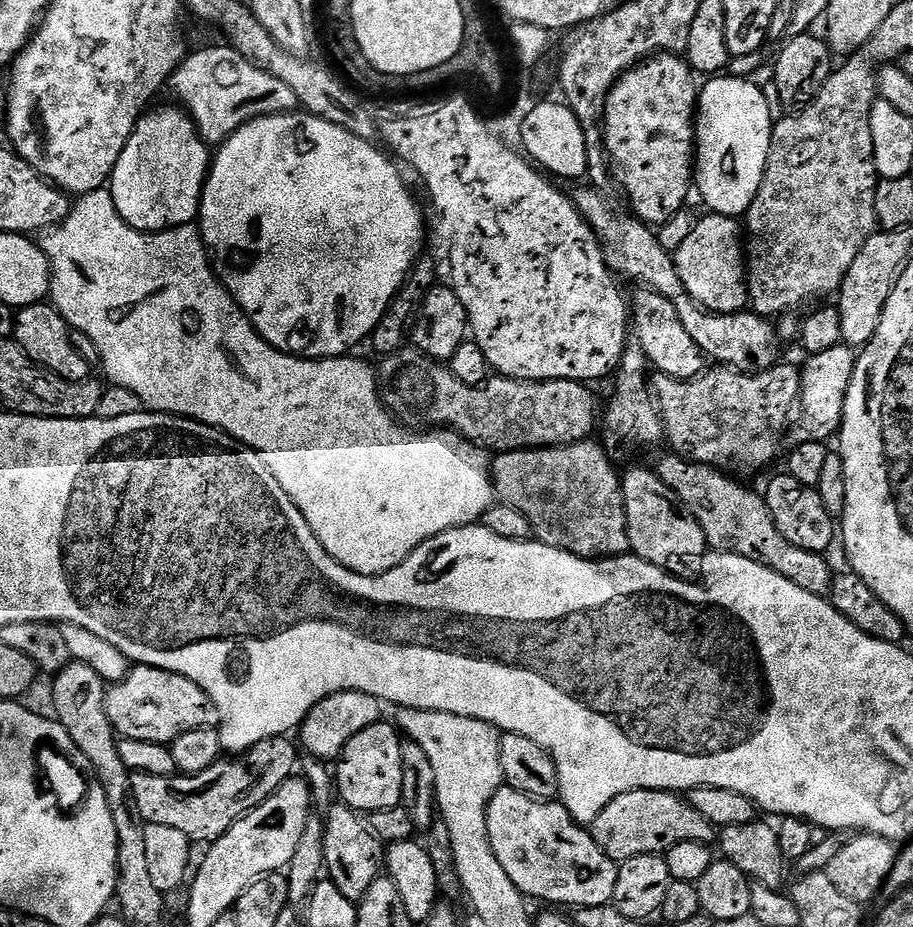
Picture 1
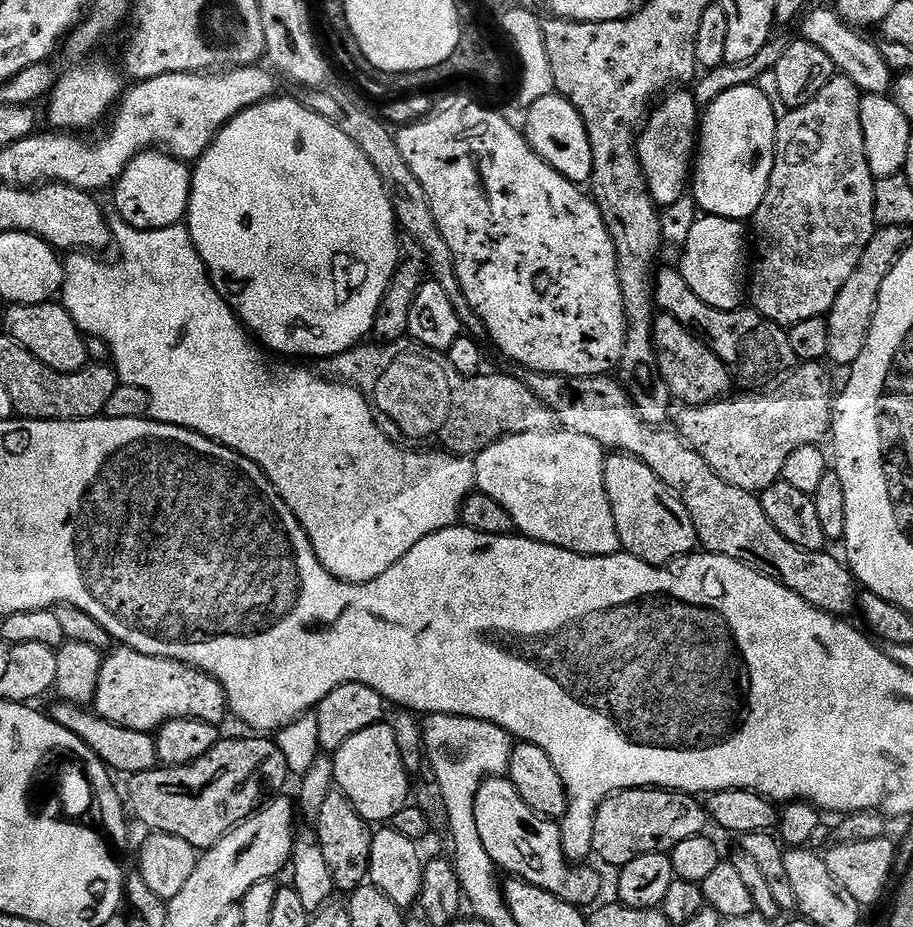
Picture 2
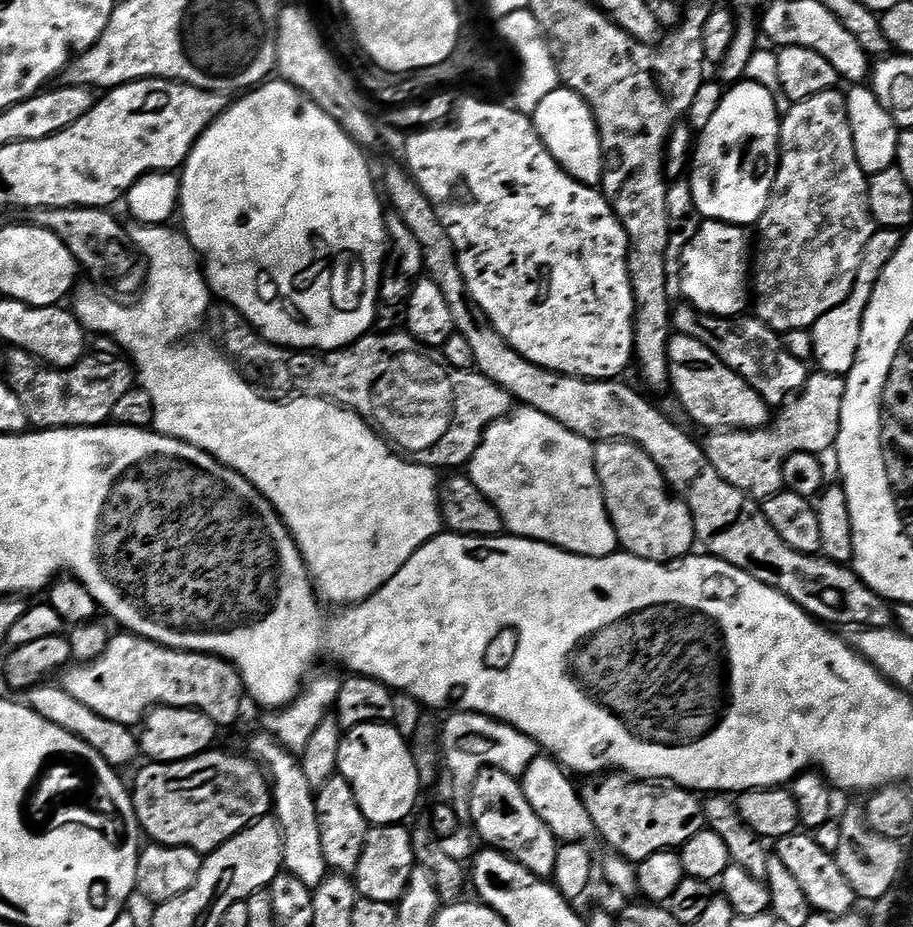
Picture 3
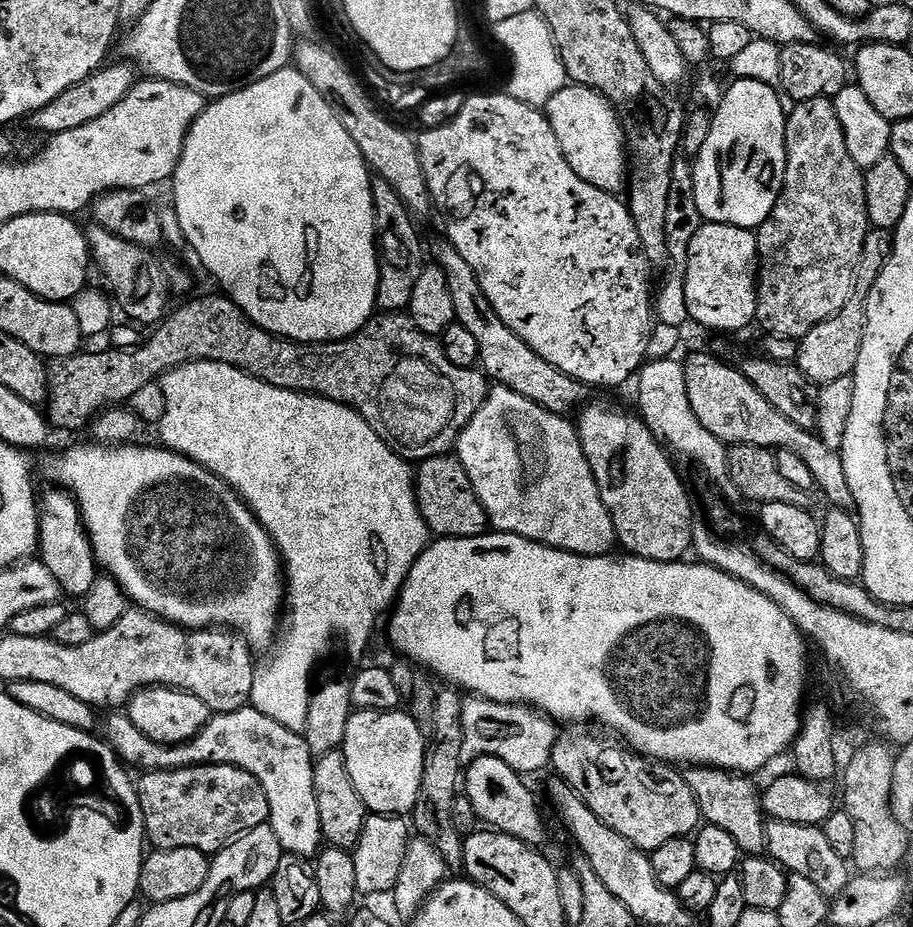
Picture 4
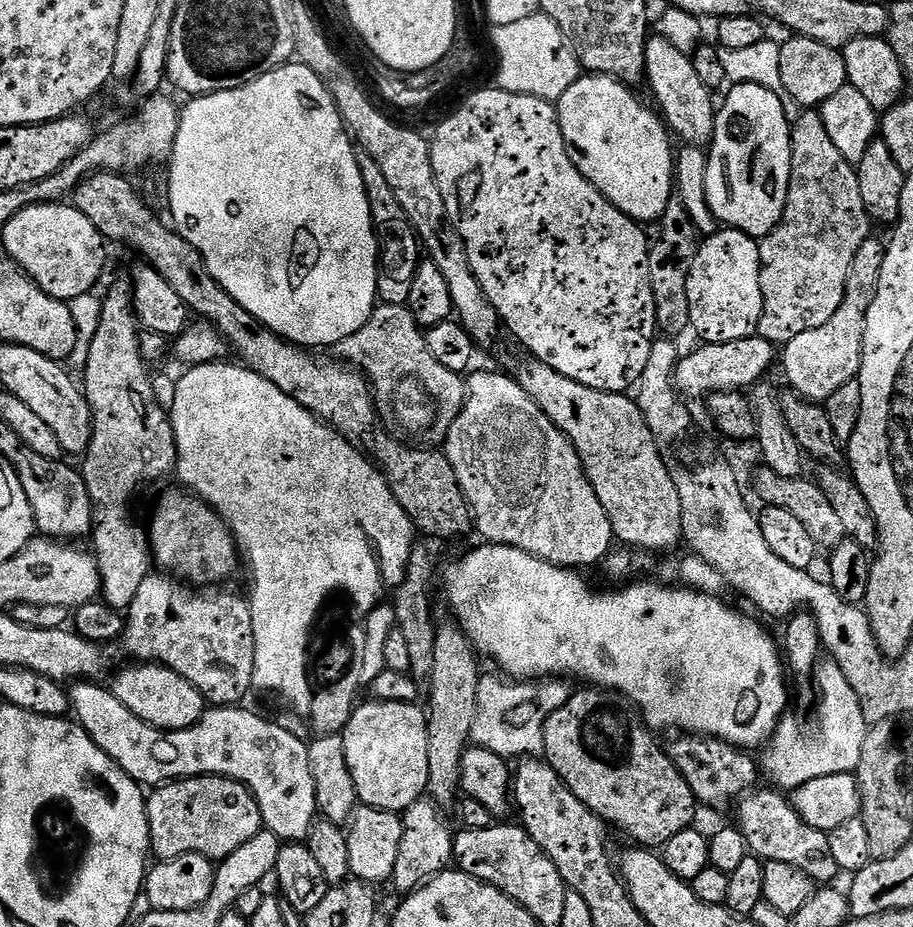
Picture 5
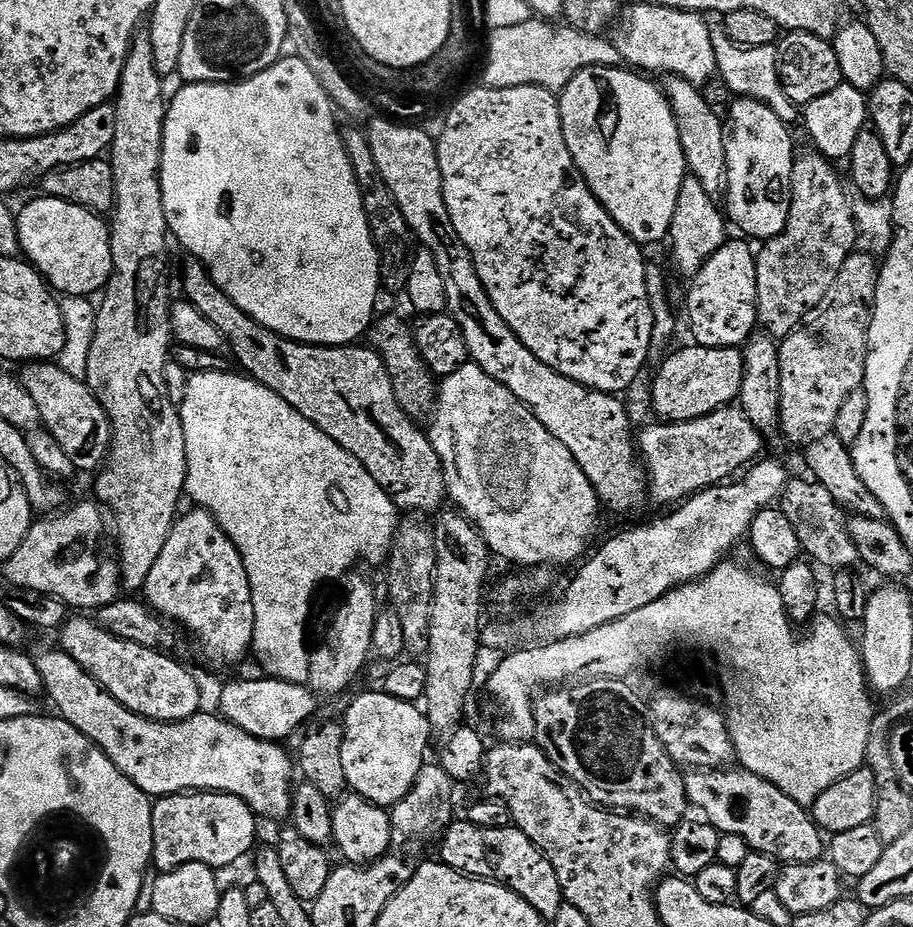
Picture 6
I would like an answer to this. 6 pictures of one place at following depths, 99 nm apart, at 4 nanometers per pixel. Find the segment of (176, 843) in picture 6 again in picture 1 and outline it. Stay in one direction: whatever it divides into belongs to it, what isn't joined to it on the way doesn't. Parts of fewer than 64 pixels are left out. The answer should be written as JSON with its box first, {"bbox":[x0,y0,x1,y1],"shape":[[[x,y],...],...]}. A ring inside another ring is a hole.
{"bbox":[132,736,298,842],"shape":[[[275,736],[266,742],[258,742],[249,752],[215,760],[206,770],[193,776],[132,773],[132,793],[140,811],[140,819],[145,824],[174,826],[174,830],[182,830],[182,834],[186,834],[193,842],[217,840],[222,834],[226,834],[226,830],[230,830],[230,826],[234,826],[234,822],[238,822],[247,812],[253,812],[258,805],[270,799],[287,780],[293,779],[298,768],[298,748],[290,741],[288,736]]]}

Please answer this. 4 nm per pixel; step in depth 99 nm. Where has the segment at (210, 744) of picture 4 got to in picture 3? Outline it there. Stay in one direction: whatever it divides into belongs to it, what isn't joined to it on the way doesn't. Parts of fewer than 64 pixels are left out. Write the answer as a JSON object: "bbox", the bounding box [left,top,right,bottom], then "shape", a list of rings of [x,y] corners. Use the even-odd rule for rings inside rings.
{"bbox":[247,730,330,889],"shape":[[[263,730],[249,742],[247,751],[251,759],[266,769],[272,785],[274,816],[278,821],[284,838],[283,867],[294,878],[306,882],[306,886],[315,889],[329,875],[330,869],[322,854],[322,838],[320,837],[320,815],[316,809],[316,792],[306,782],[306,774],[302,774],[300,761],[289,752],[283,744]]]}

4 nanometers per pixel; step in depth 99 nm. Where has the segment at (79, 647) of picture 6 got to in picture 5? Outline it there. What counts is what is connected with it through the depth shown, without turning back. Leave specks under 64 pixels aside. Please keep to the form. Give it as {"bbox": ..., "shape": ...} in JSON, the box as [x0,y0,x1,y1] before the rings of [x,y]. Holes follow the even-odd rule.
{"bbox":[110,662,206,732],"shape":[[[132,662],[129,665],[129,668],[122,669],[113,678],[110,690],[118,698],[118,702],[122,702],[126,710],[130,710],[130,714],[138,714],[142,722],[146,722],[151,728],[160,728],[164,732],[181,732],[183,728],[194,726],[200,721],[206,711],[206,701],[204,695],[194,685],[186,682],[186,678],[182,678],[174,670],[155,662]]]}

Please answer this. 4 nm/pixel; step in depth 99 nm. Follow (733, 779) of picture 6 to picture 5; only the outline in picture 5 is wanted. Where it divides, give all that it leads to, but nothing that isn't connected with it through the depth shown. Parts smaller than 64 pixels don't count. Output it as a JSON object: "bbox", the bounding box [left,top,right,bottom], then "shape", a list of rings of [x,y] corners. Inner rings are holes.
{"bbox":[738,790,841,886],"shape":[[[776,790],[771,791],[753,791],[739,801],[738,827],[744,837],[748,839],[749,849],[765,862],[769,860],[786,862],[790,866],[802,870],[817,885],[828,886],[835,876],[841,875],[838,862],[834,862],[834,854],[830,854],[828,833],[814,830],[814,826],[806,823],[792,808],[787,795]]]}

